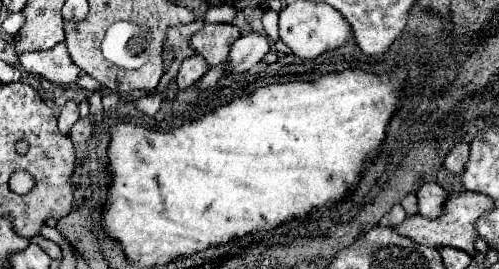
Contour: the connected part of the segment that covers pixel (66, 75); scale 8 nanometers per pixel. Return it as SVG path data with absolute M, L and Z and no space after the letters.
M57 44L55 48L43 52L25 52L19 56L19 62L29 74L43 76L59 86L75 84L79 76L85 76L85 72L73 64L65 44Z

